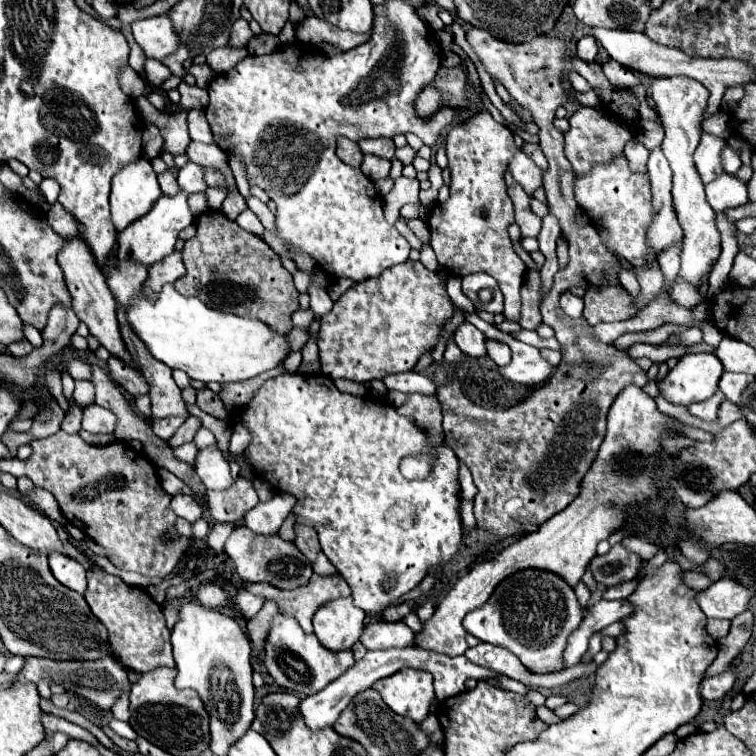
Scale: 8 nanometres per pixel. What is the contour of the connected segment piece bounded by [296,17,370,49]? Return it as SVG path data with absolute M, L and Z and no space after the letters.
M306 17L306 21L302 21L296 29L296 41L300 41L300 43L316 45L320 41L328 41L342 49L352 49L356 45L362 45L368 39L368 35L370 33L366 33L364 37L356 37L356 33L336 29L334 25L328 25L326 21L322 21L318 17Z

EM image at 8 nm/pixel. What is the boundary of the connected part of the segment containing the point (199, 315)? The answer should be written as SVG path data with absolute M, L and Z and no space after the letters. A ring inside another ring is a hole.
M134 259L104 263L102 273L118 307L124 311L130 329L146 345L152 357L170 369L186 371L190 379L202 383L244 381L274 369L288 355L284 335L272 333L262 321L214 311L198 297L180 295L170 283L164 285L152 301L144 291L148 267Z

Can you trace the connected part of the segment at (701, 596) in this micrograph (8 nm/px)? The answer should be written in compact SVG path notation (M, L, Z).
M724 577L710 585L706 591L698 591L696 603L700 605L706 617L734 619L746 609L750 597L750 589L744 589L744 585L736 585L736 581Z

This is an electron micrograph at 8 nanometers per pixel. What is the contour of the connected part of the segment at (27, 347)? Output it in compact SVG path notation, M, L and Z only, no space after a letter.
M26 339L16 341L16 343L10 343L10 345L8 345L8 353L10 353L10 355L16 355L16 357L28 355L32 349L34 349L34 347L32 347L32 345L30 345Z

